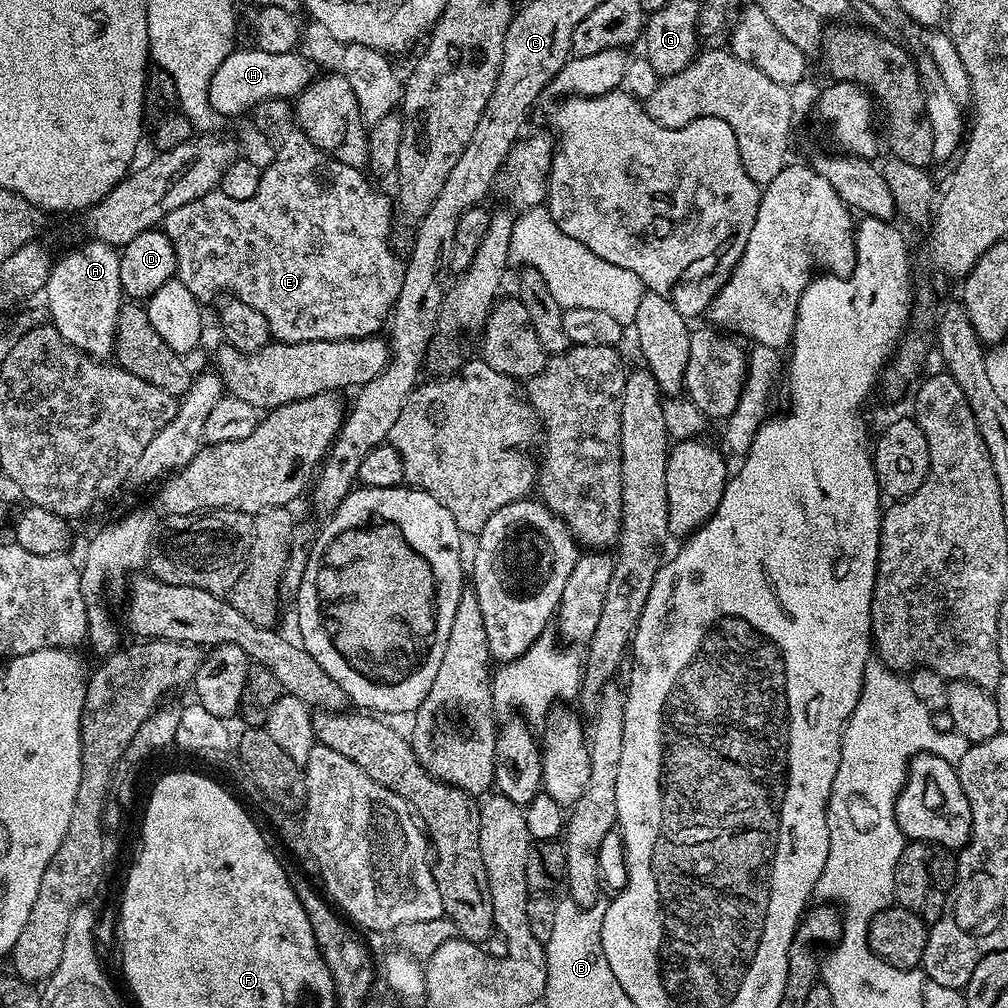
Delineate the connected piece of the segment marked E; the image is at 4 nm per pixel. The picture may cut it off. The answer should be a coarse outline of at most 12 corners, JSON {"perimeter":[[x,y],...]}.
{"perimeter":[[287,99],[254,198],[162,229],[197,300],[279,343],[377,335],[402,290],[384,192]]}

